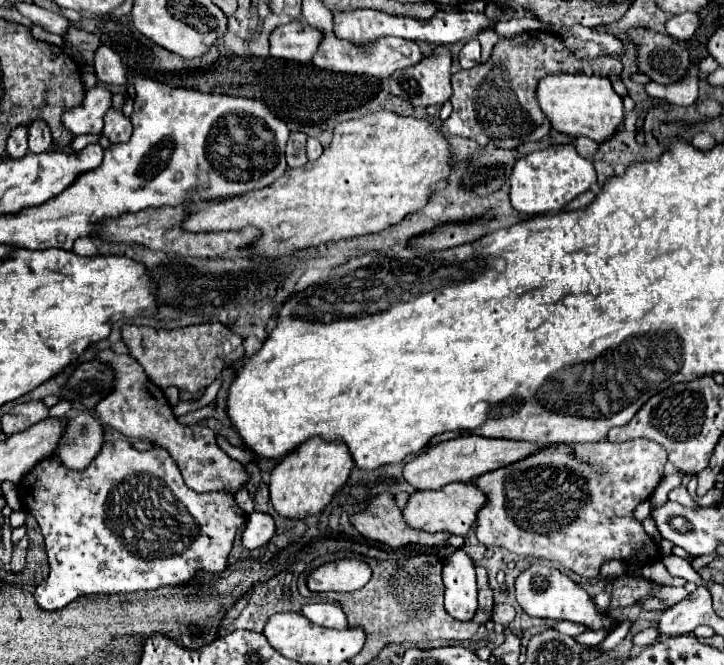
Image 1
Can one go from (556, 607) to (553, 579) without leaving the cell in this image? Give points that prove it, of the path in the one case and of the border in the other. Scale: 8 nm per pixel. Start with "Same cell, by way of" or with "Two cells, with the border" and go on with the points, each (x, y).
Same cell, by way of (558, 602)

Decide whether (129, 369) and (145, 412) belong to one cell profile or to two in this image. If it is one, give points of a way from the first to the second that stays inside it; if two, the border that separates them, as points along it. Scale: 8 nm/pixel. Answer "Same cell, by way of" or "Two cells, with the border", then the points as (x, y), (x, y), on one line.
Same cell, by way of (136, 390), (137, 405)

